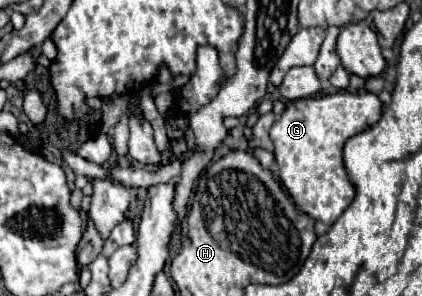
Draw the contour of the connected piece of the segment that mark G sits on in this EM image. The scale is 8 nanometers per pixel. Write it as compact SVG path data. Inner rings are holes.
M338 91L334 95L318 95L308 99L298 99L286 103L284 113L276 119L276 123L270 129L270 139L274 143L274 157L280 169L280 181L288 189L290 197L294 199L296 207L310 215L316 221L322 221L326 225L332 225L344 209L354 199L354 187L346 175L344 163L342 163L342 147L346 139L352 135L372 127L382 117L382 103L374 93L348 93Z

